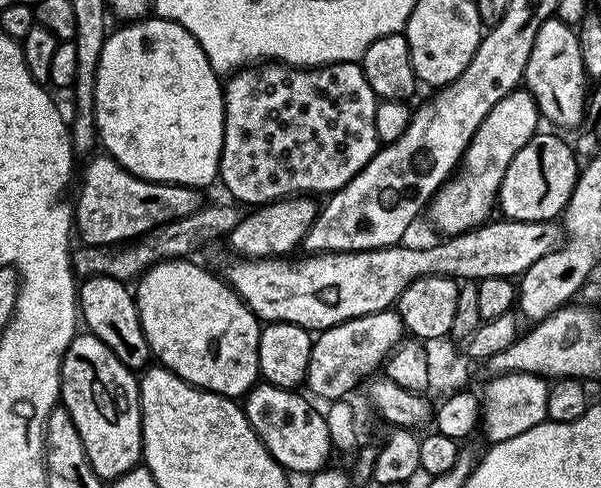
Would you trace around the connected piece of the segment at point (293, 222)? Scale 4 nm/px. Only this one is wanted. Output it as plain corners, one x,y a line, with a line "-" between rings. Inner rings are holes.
297,196
294,198
280,198
277,202
249,209
238,224
228,233
226,245
233,250
233,255
244,260
258,258
279,258
288,256
295,246
299,247
304,241
306,232
314,224
318,213
318,202
312,196

